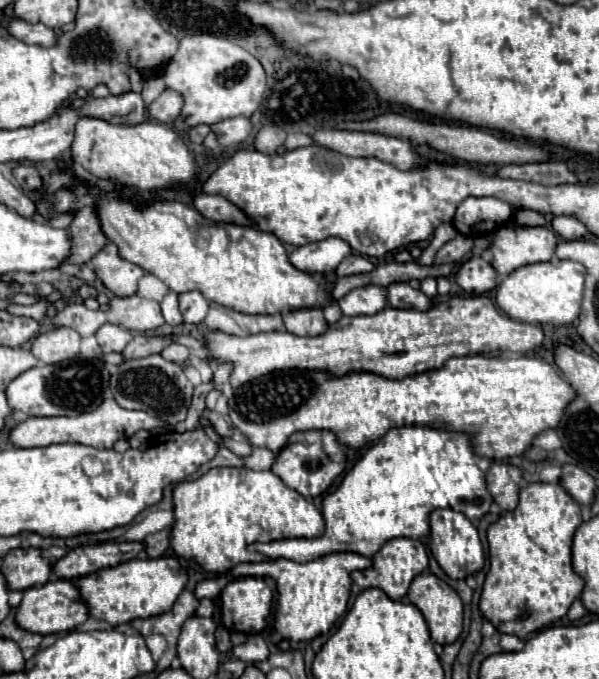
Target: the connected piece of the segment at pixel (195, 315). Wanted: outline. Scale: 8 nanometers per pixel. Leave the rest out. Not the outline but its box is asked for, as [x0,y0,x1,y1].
[178,291,210,323]

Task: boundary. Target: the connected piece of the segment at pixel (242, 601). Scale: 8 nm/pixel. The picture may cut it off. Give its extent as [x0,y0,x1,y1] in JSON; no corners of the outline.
[220,577,272,633]

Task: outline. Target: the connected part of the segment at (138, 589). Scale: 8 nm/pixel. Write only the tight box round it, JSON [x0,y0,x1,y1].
[74,557,188,627]

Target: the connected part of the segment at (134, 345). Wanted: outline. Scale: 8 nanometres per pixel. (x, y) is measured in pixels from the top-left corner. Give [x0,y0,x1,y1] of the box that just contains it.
[122,333,170,361]

